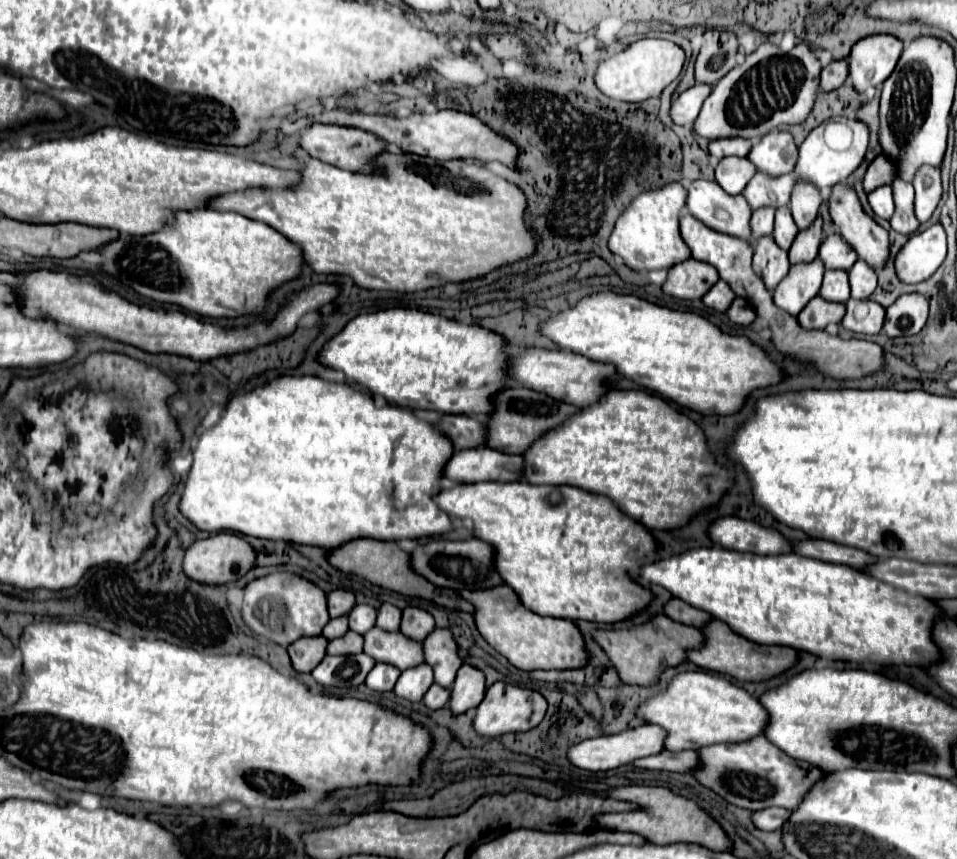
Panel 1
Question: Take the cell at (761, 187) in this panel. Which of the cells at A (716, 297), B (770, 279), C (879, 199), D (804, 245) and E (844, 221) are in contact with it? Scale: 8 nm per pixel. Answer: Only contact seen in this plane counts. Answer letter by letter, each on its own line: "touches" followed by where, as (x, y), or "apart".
A: apart
B: apart
C: apart
D: apart
E: apart

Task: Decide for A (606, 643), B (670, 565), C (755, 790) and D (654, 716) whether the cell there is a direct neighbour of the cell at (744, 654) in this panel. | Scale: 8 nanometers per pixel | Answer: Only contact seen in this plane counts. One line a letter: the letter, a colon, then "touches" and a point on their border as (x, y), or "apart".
A: touches (699, 647)
B: touches (751, 639)
C: apart
D: touches (716, 672)

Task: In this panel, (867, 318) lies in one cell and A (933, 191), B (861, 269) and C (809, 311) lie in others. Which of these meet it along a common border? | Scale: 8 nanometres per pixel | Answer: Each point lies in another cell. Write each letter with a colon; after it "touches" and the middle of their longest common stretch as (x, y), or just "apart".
A: apart
B: touches (859, 299)
C: touches (844, 314)

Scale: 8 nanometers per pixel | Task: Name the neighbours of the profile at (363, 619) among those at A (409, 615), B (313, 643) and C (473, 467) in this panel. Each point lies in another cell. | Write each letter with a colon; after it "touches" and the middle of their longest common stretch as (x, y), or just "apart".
A: apart
B: apart
C: apart

